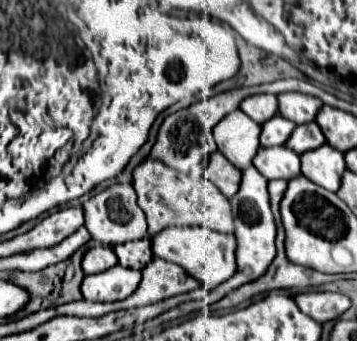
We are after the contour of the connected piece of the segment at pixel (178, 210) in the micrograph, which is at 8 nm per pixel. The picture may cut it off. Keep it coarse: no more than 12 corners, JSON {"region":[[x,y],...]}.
{"region":[[146,159],[134,191],[148,235],[200,225],[234,233],[216,187]]}

